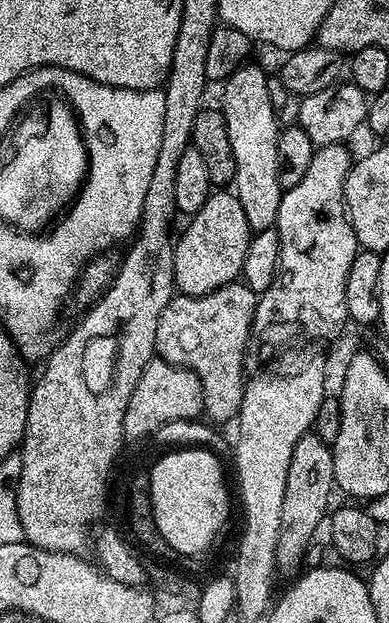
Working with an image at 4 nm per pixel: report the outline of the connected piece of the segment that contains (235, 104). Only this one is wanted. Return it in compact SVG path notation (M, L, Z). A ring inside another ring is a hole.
M255 64L242 65L233 76L227 78L222 86L224 89L221 108L233 143L235 159L233 192L239 198L241 207L245 207L245 215L252 230L260 231L274 226L285 190L283 184L279 182L281 120L270 99L272 82L267 81L266 71Z

